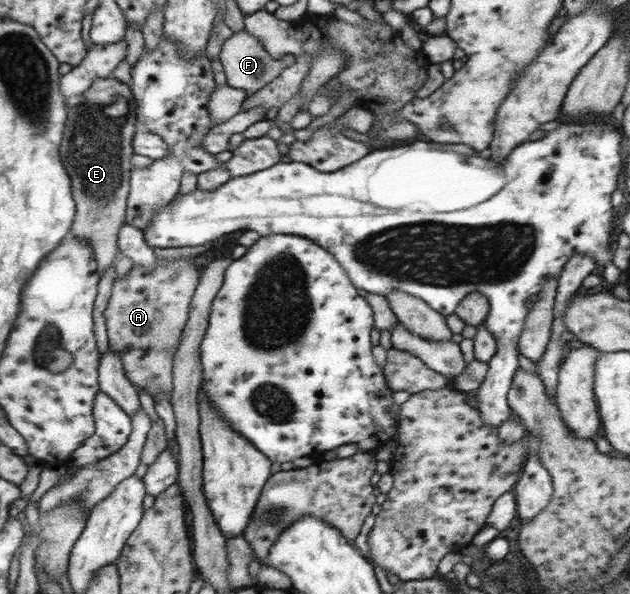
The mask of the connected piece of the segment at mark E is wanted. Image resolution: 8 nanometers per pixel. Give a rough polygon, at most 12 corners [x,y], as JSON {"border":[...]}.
{"border":[[94,78],[69,107],[71,234],[102,272],[121,255],[136,99]]}

